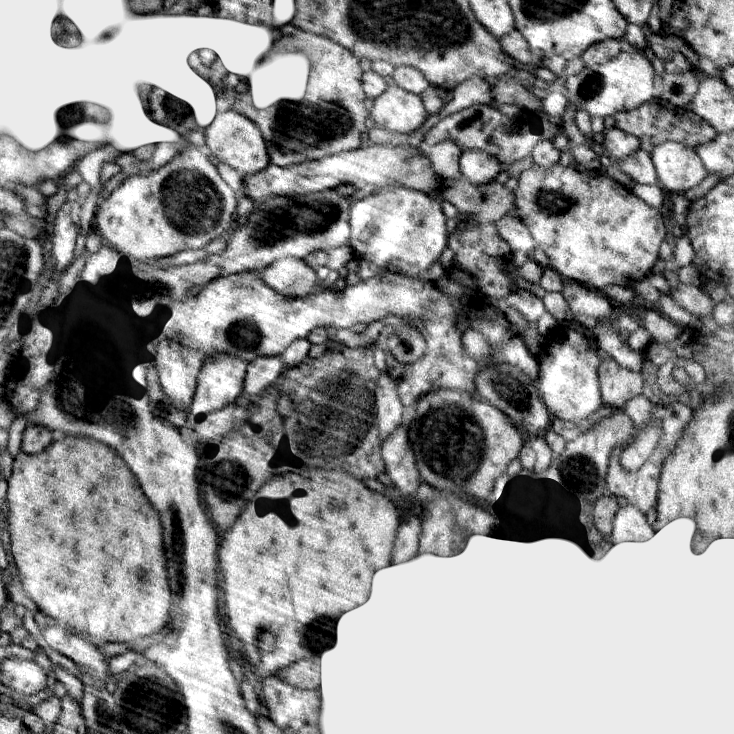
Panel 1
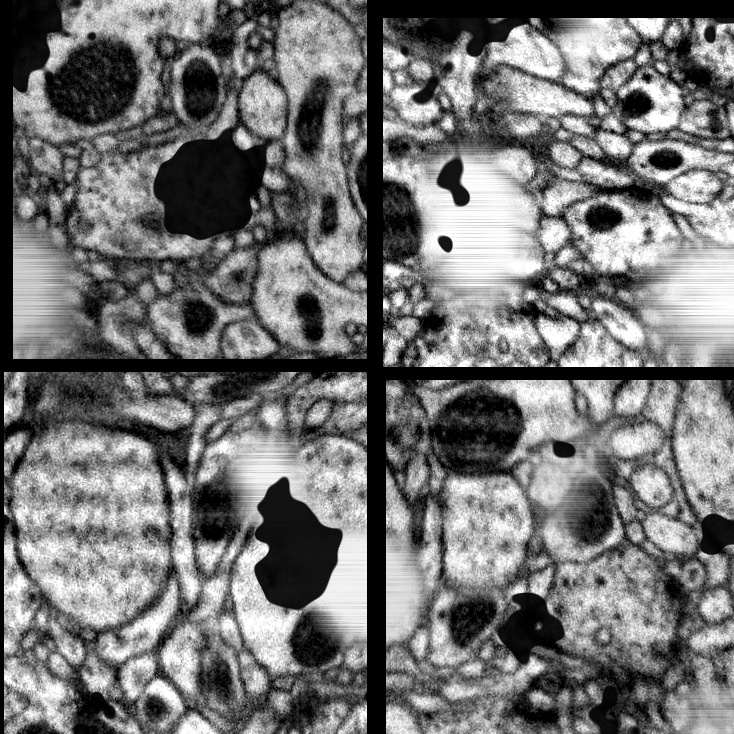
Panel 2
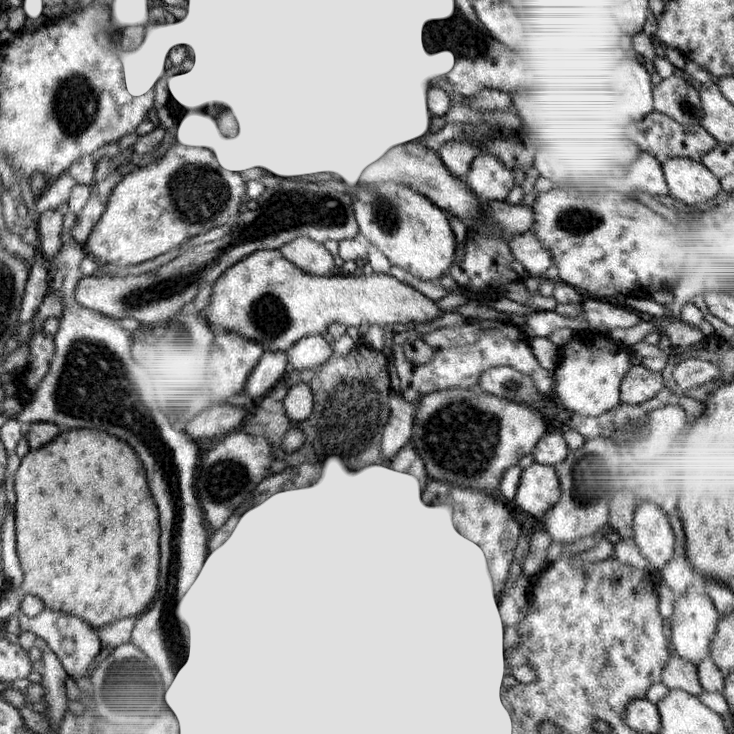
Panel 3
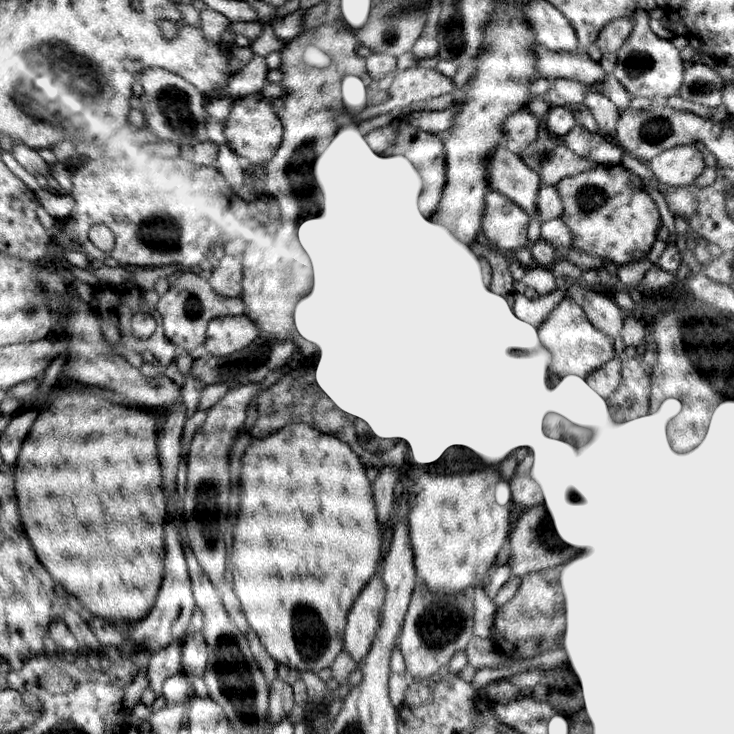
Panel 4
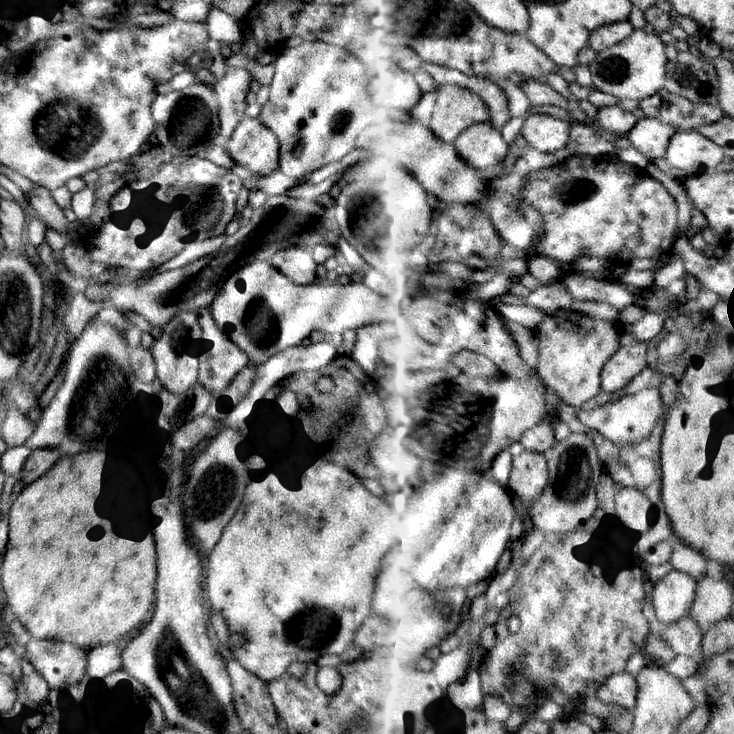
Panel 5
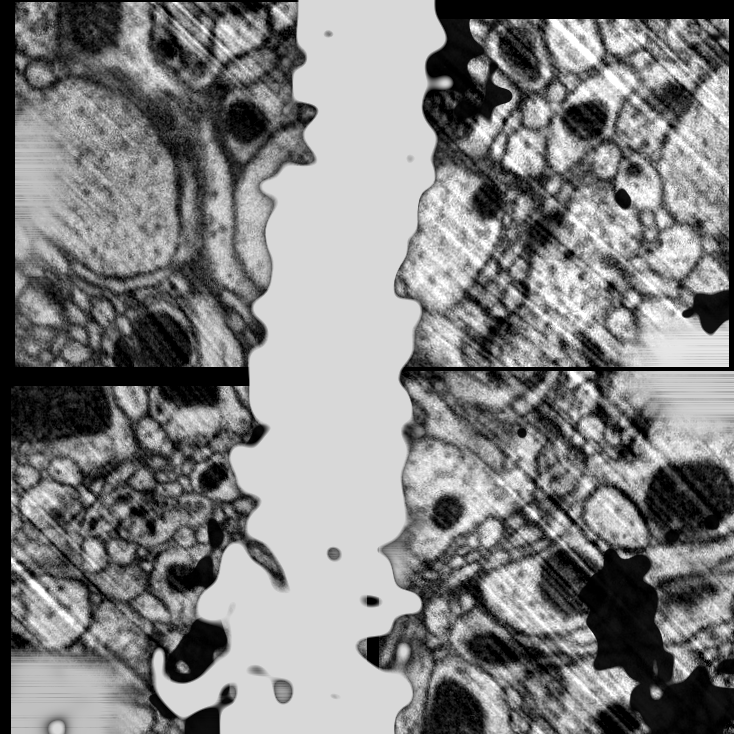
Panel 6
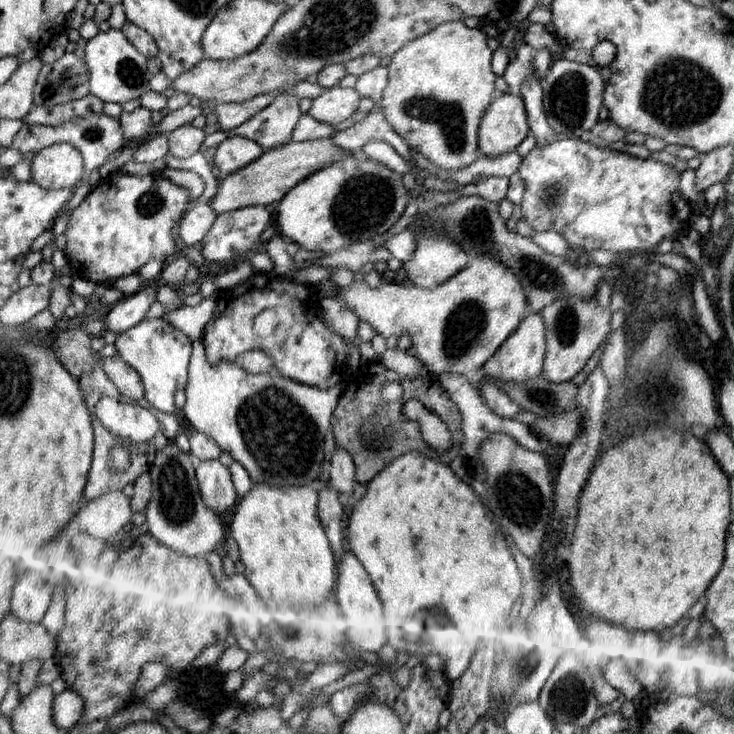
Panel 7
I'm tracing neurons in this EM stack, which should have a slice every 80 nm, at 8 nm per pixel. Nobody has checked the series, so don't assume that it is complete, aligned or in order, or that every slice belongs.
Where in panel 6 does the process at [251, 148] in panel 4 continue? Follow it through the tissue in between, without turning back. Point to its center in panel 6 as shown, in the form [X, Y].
[607, 513]

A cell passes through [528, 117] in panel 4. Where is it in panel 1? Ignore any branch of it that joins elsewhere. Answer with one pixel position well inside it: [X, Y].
[476, 167]

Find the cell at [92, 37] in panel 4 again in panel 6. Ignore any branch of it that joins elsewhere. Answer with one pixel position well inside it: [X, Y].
[425, 494]

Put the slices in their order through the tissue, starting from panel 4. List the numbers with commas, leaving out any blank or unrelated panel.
4, 2, 7, 5, 3, 1, 6

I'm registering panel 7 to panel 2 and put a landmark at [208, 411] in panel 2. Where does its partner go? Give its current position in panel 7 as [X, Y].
[539, 416]

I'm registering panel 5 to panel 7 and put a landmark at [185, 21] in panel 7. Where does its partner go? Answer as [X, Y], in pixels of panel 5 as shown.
[558, 6]

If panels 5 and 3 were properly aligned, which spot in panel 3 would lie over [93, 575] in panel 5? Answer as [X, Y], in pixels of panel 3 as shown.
[105, 546]

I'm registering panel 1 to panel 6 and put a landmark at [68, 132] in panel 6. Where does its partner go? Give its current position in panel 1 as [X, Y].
[63, 496]

